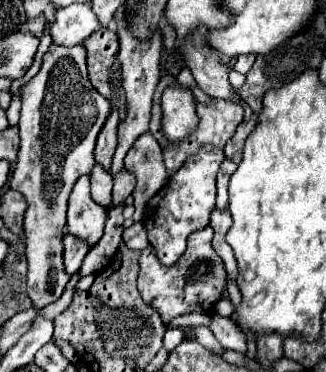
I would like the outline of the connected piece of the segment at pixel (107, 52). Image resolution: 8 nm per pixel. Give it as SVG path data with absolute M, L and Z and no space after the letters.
M98 29L82 45L88 51L88 73L90 73L90 81L94 89L106 99L112 99L112 89L108 83L108 69L110 65L116 63L118 35L108 29Z

